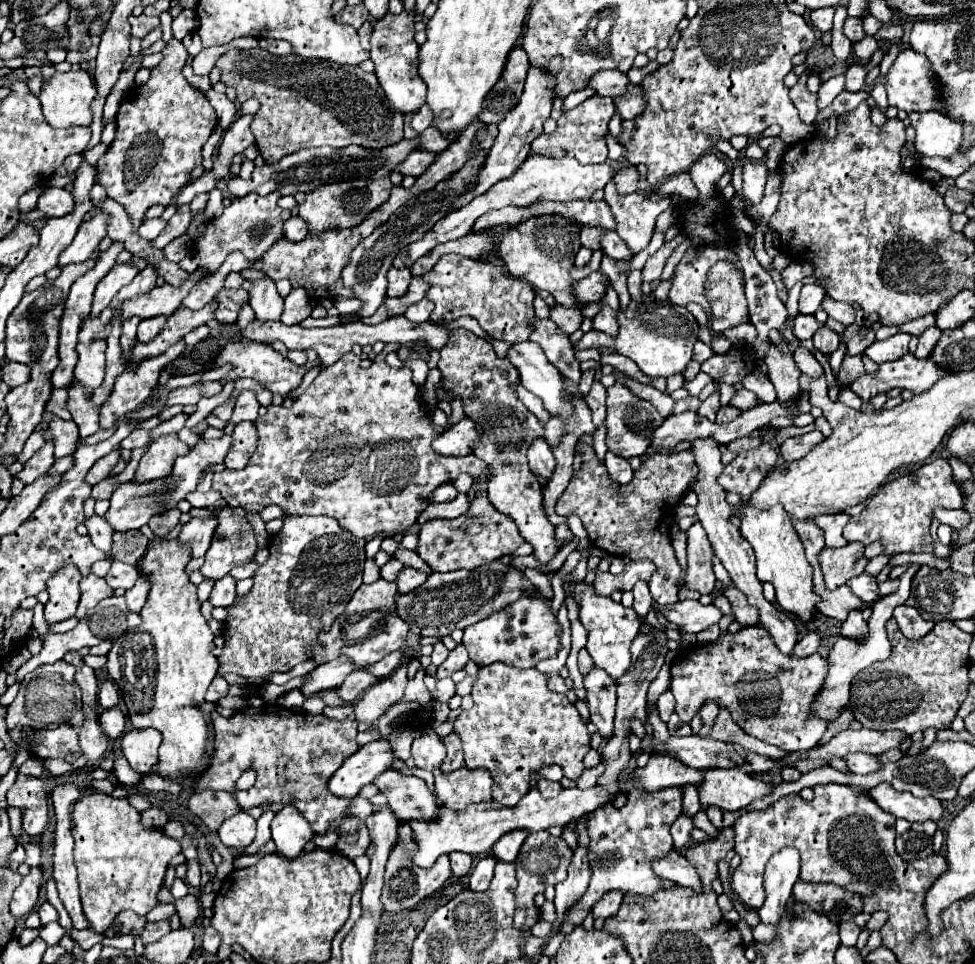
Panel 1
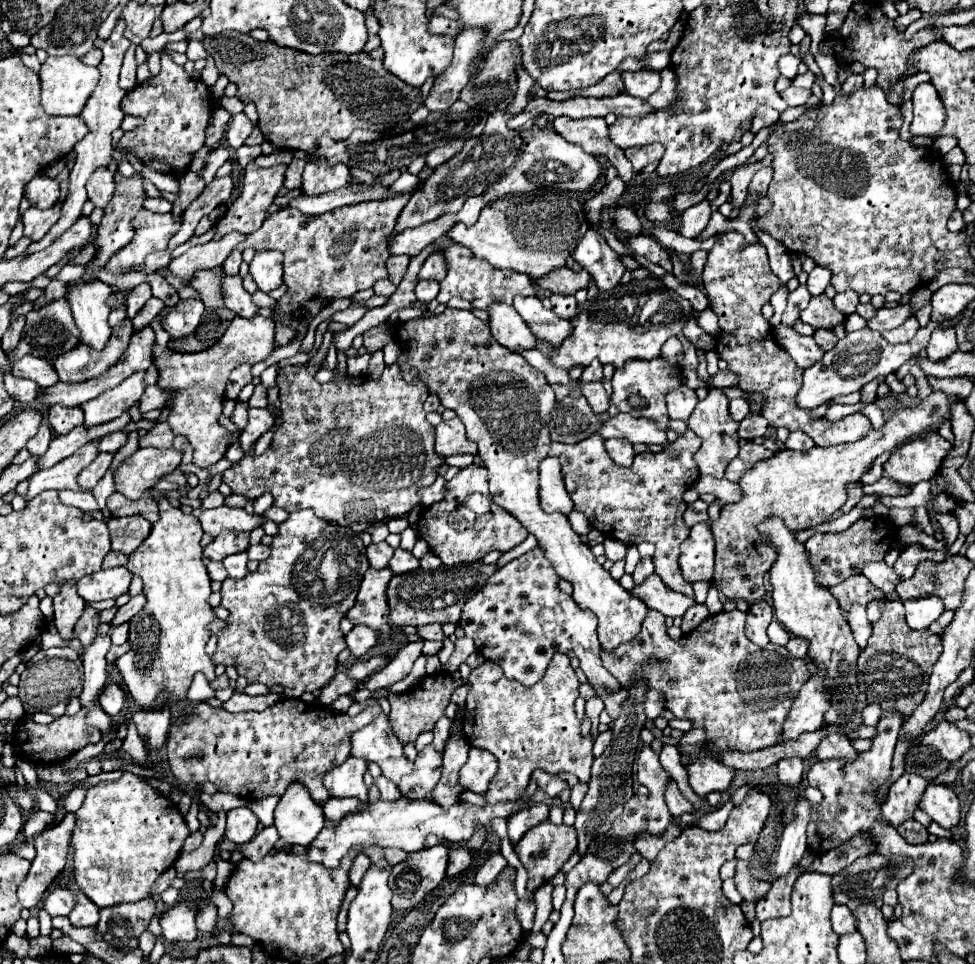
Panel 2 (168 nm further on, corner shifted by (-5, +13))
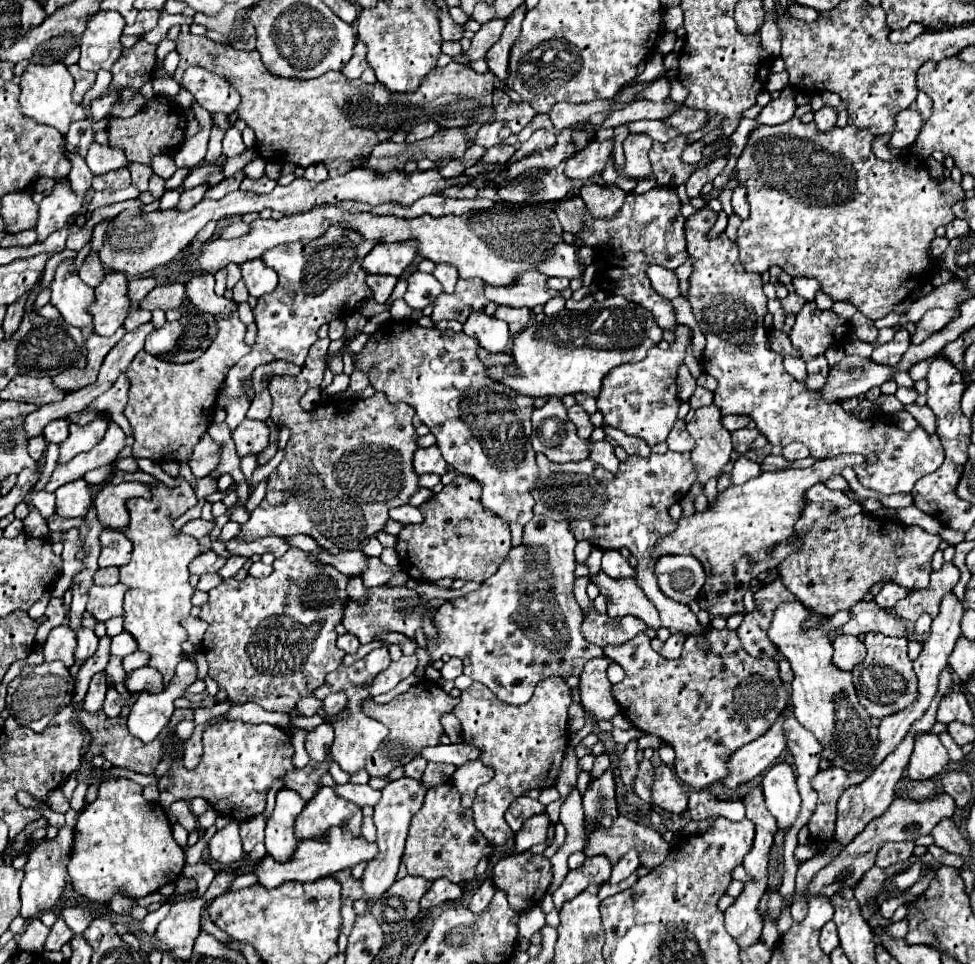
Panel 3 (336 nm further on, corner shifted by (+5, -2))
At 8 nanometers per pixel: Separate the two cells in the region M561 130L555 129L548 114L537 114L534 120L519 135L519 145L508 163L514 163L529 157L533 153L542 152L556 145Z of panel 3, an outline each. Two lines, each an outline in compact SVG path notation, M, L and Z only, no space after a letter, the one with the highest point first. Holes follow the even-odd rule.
M537 114L536 117L534 117L534 120L531 121L531 123L528 124L527 127L519 135L517 135L517 139L519 140L519 145L521 143L526 142L529 137L532 136L533 132L535 130L545 129L546 131L550 131L550 133L554 134L554 136L560 136L561 130L555 129L552 120L550 120L550 117L548 114Z
M545 129L535 130L529 139L518 145L514 155L508 159L508 163L514 163L529 157L533 153L542 152L556 145L557 136Z

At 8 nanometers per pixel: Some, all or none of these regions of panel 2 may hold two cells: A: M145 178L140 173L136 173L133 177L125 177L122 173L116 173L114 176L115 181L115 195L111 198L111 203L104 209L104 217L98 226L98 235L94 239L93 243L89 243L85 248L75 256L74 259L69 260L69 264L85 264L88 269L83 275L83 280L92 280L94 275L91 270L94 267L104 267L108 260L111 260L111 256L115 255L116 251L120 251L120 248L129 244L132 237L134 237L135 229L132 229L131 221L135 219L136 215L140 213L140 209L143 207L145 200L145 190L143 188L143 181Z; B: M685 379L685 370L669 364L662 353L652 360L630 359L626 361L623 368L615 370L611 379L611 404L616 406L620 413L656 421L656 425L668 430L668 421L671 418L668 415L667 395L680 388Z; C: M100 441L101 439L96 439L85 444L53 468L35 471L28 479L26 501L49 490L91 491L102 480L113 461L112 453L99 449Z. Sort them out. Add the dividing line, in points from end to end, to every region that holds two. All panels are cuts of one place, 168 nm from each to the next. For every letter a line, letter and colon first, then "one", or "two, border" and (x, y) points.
A: two, border (93, 242), (96, 246), (96, 253), (87, 265)
B: one
C: two, border (101, 451), (75, 477), (75, 482), (81, 490)

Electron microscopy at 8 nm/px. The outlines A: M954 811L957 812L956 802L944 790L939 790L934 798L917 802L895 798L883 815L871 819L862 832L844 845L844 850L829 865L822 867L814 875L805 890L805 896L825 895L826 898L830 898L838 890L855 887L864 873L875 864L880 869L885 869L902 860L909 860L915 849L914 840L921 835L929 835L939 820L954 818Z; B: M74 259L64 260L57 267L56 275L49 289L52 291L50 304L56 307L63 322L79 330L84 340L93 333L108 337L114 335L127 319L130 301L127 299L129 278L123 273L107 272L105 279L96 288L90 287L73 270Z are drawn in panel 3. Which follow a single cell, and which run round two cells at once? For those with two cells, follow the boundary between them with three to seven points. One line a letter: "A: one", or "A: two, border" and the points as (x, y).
A: two, border (913, 842), (911, 840), (888, 840), (874, 856), (875, 863)
B: two, border (95, 288), (94, 302), (88, 310), (92, 316), (94, 332)

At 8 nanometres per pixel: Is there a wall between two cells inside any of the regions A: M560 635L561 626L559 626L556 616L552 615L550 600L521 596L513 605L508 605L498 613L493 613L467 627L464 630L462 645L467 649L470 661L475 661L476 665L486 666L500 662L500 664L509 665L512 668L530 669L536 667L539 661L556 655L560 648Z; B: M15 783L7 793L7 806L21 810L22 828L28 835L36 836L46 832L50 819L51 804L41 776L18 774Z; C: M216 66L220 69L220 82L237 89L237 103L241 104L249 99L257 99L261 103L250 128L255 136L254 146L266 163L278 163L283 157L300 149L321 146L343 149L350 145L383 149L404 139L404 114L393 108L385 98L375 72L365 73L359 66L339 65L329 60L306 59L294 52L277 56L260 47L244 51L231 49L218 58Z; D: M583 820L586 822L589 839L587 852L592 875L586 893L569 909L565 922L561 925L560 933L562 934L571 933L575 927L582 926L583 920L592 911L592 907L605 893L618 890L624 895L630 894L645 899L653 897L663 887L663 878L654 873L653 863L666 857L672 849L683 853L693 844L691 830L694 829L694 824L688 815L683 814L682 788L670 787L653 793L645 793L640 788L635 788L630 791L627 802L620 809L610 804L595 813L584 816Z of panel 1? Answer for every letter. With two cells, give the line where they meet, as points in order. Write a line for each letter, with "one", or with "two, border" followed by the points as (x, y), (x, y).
A: one
B: one
C: one
D: two, border (682, 814), (669, 827), (673, 848)

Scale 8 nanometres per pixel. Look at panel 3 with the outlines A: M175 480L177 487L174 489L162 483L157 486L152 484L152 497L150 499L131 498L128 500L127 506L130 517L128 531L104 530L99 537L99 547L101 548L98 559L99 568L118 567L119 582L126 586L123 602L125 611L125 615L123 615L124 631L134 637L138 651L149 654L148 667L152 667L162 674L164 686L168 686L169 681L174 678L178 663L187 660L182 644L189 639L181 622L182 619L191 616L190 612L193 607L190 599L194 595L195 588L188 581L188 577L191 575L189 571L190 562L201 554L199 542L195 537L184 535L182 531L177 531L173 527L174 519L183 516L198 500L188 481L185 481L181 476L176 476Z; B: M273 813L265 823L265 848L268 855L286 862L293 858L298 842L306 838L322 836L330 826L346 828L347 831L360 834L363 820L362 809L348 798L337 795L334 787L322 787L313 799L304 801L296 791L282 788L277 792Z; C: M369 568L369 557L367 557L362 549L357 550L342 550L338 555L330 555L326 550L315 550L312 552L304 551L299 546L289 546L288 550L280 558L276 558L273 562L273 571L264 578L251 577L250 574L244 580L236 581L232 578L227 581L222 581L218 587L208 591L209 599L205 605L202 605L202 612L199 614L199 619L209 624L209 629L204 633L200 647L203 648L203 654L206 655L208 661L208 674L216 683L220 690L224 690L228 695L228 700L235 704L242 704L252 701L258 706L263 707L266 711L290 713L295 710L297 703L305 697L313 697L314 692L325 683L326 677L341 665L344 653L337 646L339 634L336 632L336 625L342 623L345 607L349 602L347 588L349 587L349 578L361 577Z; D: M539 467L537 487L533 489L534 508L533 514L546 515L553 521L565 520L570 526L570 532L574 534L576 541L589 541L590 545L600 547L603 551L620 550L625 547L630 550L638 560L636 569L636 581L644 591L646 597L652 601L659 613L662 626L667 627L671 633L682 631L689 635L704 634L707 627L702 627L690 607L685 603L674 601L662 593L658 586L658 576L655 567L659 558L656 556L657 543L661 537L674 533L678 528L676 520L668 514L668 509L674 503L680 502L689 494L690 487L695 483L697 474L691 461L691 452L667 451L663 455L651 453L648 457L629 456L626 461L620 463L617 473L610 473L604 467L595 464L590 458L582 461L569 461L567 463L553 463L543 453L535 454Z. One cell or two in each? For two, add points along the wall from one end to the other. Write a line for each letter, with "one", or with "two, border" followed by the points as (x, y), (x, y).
A: two, border (125, 532), (124, 534), (132, 544), (131, 557), (126, 564), (119, 568)
B: two, border (307, 802), (296, 817), (295, 831), (296, 837), (299, 840)
C: two, border (310, 553), (309, 557), (311, 559), (333, 565), (348, 578)
D: one

